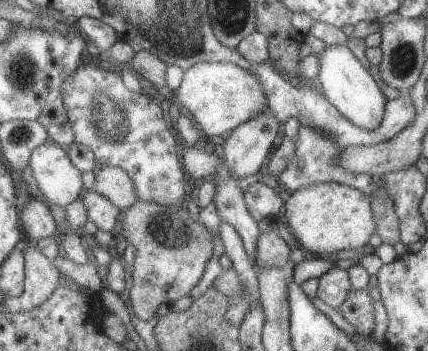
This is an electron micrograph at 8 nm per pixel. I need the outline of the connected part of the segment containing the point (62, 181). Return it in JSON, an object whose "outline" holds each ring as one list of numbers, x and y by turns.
{"outline":[[52,139,35,148,29,164,32,176,49,205,66,208,83,197,83,172,71,161,67,149]]}

